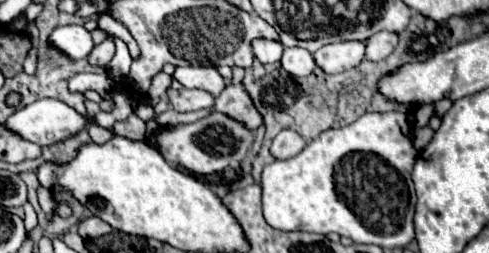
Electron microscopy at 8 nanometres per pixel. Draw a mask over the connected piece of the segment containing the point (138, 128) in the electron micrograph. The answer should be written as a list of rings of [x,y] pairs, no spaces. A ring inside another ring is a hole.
[[[135,112],[131,113],[127,122],[116,122],[113,131],[120,136],[132,140],[143,140],[145,138],[146,122],[142,121]]]

